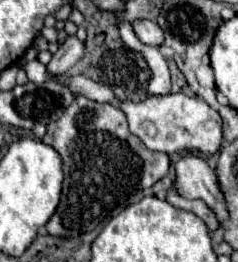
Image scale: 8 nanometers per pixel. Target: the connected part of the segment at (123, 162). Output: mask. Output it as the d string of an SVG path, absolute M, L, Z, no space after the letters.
M77 98L59 120L51 122L43 142L53 146L63 158L65 180L61 202L45 224L47 234L59 238L71 238L95 230L105 218L121 210L133 194L151 188L167 176L171 166L167 154L149 150L129 132L125 114L119 108L89 98Z

